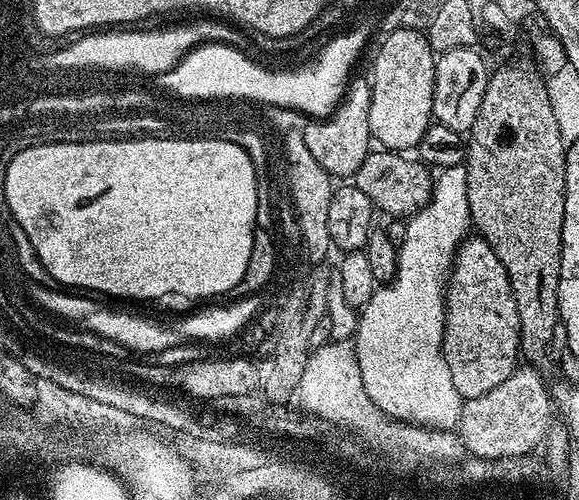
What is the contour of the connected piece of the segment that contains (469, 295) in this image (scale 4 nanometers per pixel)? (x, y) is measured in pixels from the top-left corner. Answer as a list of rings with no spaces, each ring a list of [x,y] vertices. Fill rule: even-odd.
[[[468,236],[455,251],[443,306],[443,358],[449,363],[457,395],[465,399],[485,395],[485,391],[505,383],[520,364],[520,339],[521,319],[517,319],[511,280],[501,259],[482,237]]]

